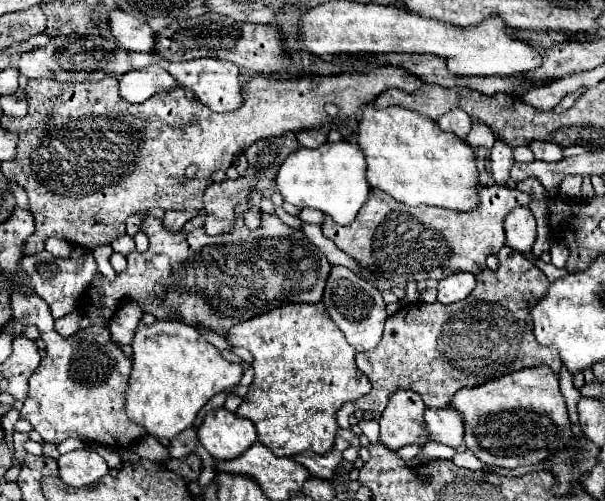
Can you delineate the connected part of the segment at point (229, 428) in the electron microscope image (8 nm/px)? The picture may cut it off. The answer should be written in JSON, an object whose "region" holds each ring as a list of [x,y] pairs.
{"region":[[[223,407],[205,415],[197,435],[201,445],[217,461],[237,459],[257,441],[255,425],[249,419],[225,411]]]}

